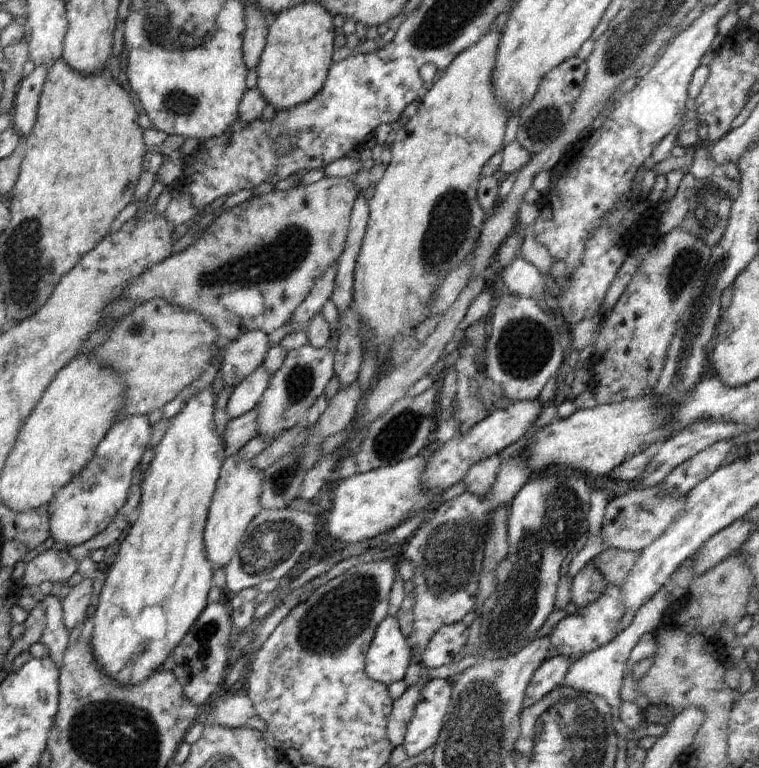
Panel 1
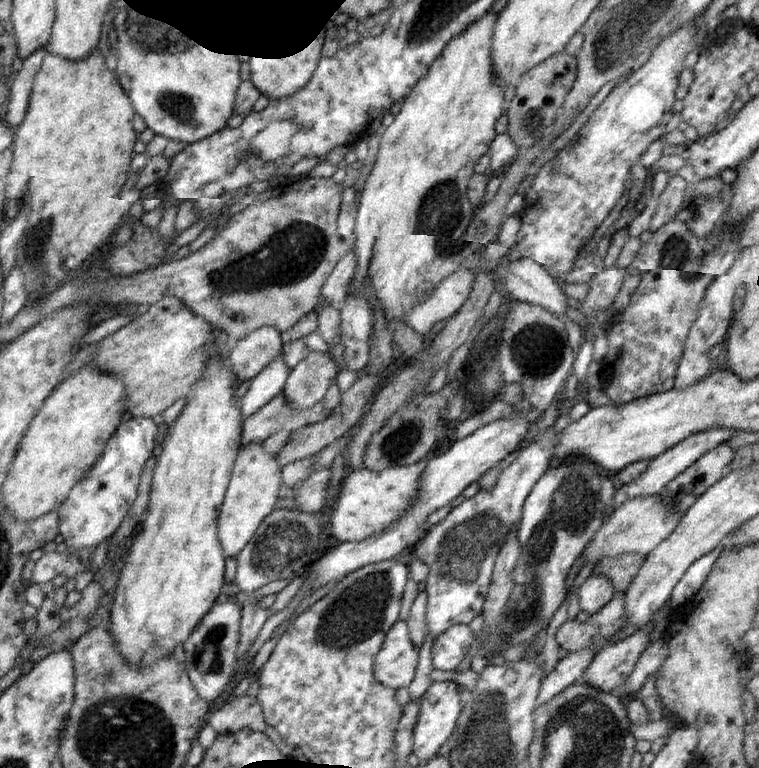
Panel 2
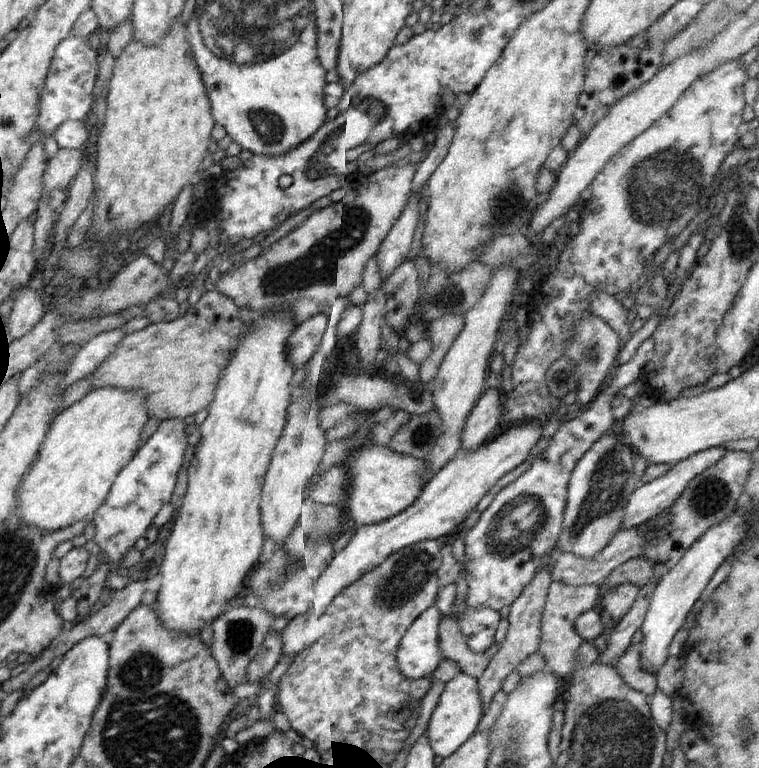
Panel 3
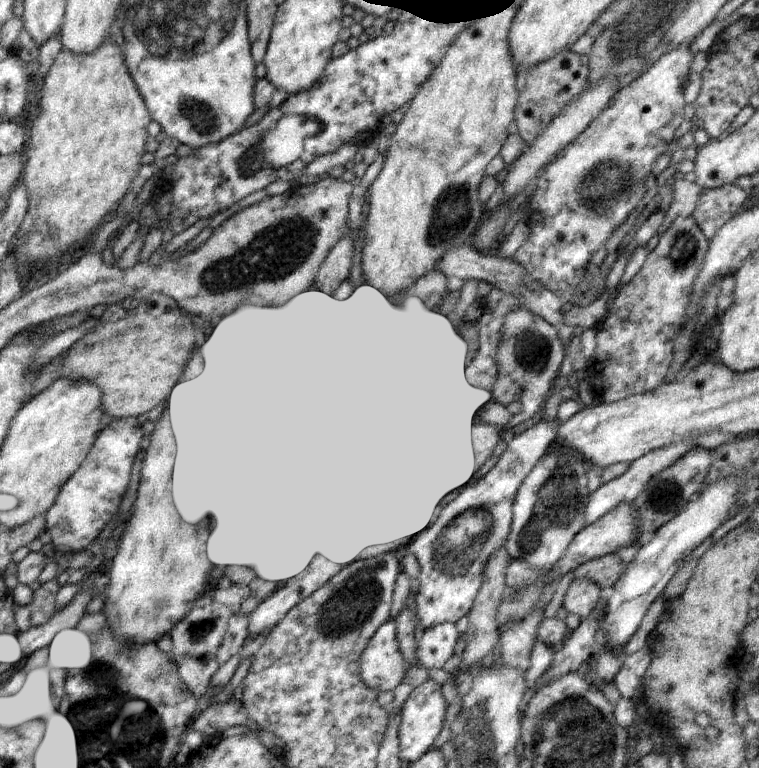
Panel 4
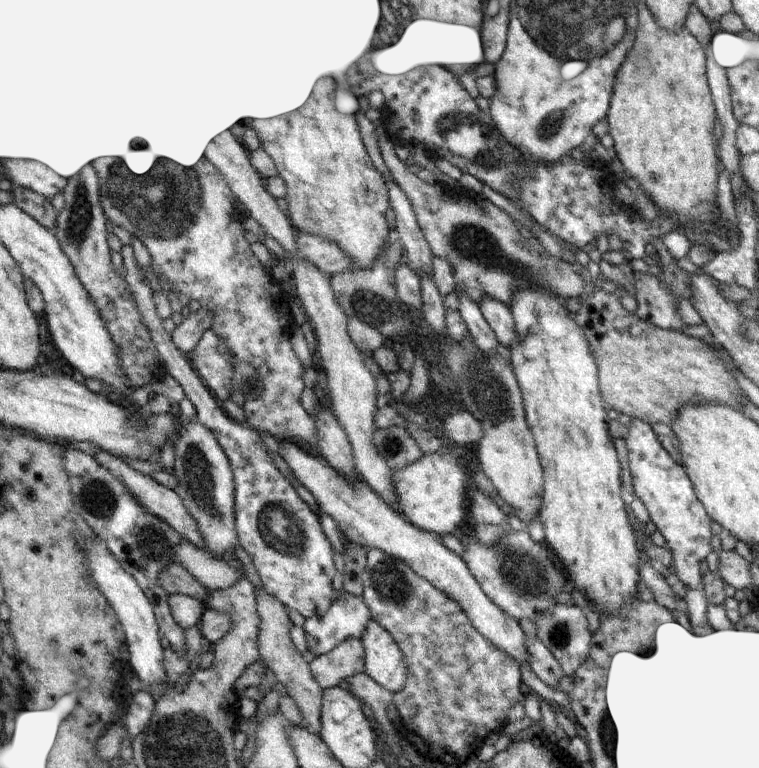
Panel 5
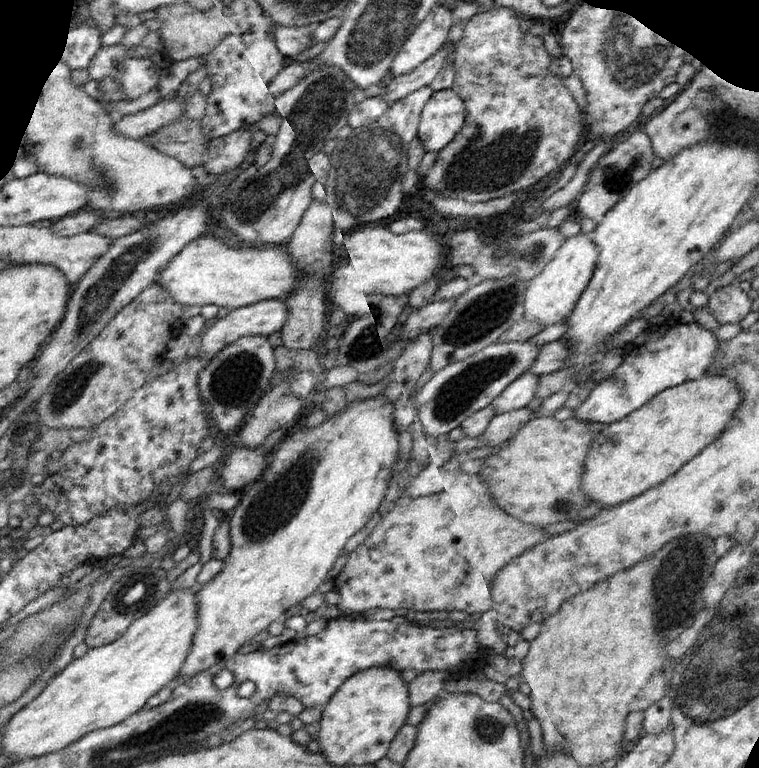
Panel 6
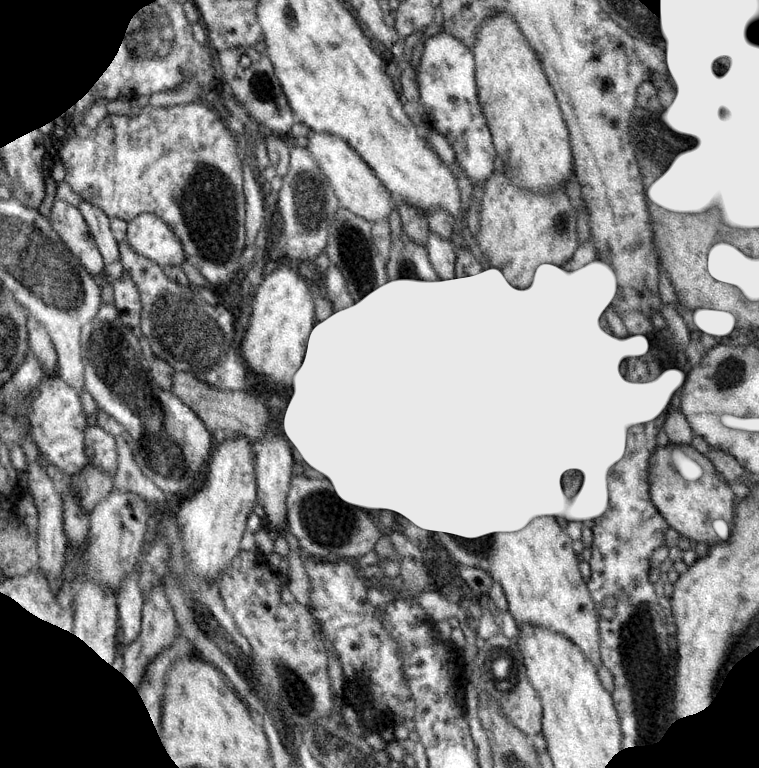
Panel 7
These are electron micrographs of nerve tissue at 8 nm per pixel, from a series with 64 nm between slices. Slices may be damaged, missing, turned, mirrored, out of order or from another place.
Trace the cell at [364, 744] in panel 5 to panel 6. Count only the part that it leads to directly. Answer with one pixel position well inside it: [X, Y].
[424, 39]

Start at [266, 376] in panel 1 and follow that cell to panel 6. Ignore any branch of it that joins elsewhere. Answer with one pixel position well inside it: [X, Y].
[519, 393]

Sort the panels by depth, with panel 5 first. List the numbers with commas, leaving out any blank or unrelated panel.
5, 3, 4, 2, 1, 7, 6

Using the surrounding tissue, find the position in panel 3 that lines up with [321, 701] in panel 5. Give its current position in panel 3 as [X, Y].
[476, 691]

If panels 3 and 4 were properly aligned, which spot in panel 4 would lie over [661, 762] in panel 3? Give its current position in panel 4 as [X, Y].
[624, 764]

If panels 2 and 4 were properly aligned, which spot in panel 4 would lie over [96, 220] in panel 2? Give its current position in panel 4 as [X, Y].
[85, 219]

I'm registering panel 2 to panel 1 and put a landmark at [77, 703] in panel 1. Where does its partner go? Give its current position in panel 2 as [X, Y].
[88, 704]

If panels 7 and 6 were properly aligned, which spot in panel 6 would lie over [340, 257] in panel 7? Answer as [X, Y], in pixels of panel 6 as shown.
[477, 303]

